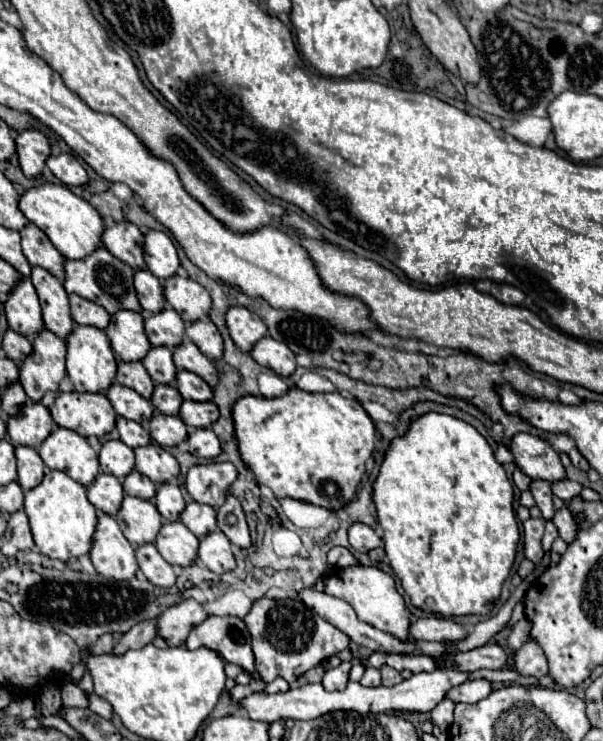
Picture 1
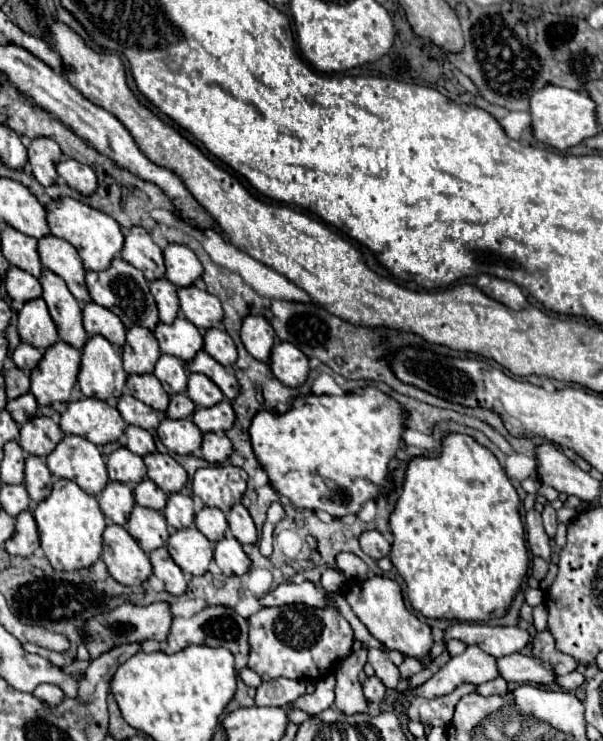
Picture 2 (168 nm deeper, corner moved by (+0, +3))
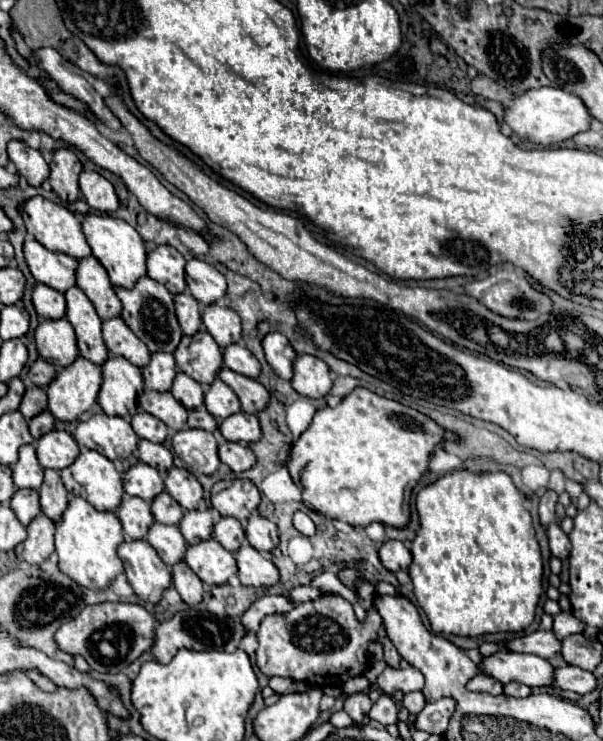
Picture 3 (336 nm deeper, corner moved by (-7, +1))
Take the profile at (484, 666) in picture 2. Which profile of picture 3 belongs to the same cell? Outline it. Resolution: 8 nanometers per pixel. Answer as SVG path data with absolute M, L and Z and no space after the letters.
M496 653L484 657L480 671L500 683L518 681L528 687L550 687L554 683L554 667L550 661L526 653Z

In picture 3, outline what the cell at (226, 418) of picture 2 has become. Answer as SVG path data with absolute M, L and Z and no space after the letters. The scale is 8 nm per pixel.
M236 413L236 415L230 415L228 419L224 419L220 423L220 433L228 439L228 441L234 441L234 443L254 443L258 441L258 437L262 435L260 431L260 421L256 415L250 415L250 413Z

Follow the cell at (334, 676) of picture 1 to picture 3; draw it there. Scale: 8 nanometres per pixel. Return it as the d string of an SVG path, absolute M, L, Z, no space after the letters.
M354 693L354 695L348 695L346 701L344 701L344 711L346 711L356 723L360 723L360 721L368 715L370 707L372 707L372 701L368 699L366 693Z

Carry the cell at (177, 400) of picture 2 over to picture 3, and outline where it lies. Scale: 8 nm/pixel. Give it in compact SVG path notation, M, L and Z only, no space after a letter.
M198 407L188 413L188 427L204 429L204 431L218 431L218 419L206 411L206 407Z

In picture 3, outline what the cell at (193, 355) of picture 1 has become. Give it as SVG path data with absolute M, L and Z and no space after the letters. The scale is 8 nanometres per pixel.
M222 369L220 371L220 379L238 395L240 403L242 403L242 411L246 413L260 413L262 409L266 409L266 405L270 403L270 393L268 389L250 377L244 377L240 373L234 373L232 369Z

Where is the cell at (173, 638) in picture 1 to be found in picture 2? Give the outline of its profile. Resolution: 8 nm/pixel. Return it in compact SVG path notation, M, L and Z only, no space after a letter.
M159 601L159 603L151 603L147 607L139 607L139 605L121 605L109 613L99 613L95 615L93 619L89 619L85 623L85 633L87 633L87 649L91 653L91 659L99 657L101 653L117 647L117 645L123 645L123 643L143 643L145 639L157 639L157 641L165 641L167 635L169 635L169 629L171 629L171 621L173 621L173 615L171 615L171 605L165 603L165 601Z

